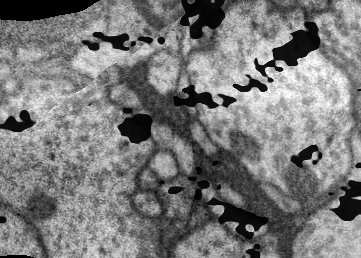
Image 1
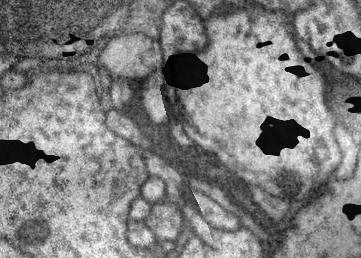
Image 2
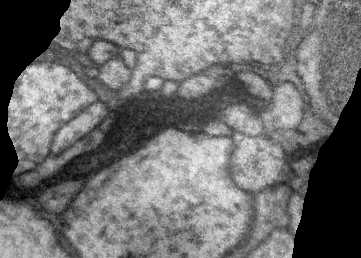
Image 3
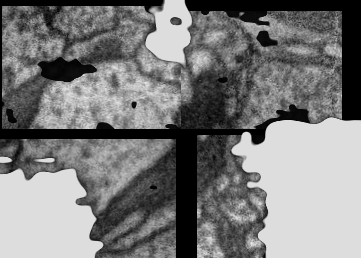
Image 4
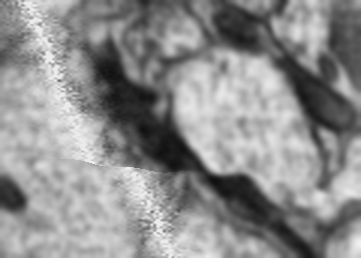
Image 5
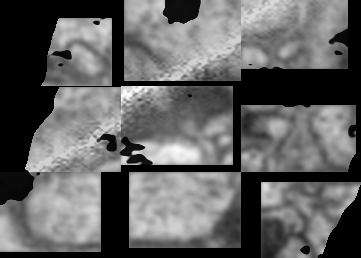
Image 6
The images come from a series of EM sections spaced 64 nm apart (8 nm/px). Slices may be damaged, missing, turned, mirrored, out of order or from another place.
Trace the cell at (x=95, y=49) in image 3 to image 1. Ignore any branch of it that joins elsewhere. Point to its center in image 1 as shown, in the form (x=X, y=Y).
(x=146, y=204)

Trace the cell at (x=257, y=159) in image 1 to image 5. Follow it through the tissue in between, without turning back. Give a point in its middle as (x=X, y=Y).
(x=237, y=108)

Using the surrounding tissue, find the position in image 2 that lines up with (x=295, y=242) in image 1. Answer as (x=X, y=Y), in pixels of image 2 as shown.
(x=272, y=241)

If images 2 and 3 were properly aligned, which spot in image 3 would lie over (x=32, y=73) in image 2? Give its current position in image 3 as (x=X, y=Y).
(x=292, y=10)

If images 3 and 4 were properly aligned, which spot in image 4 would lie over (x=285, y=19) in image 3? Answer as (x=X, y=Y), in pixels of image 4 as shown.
(x=300, y=71)

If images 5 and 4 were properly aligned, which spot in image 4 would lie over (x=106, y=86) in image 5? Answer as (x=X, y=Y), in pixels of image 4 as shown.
(x=213, y=107)

